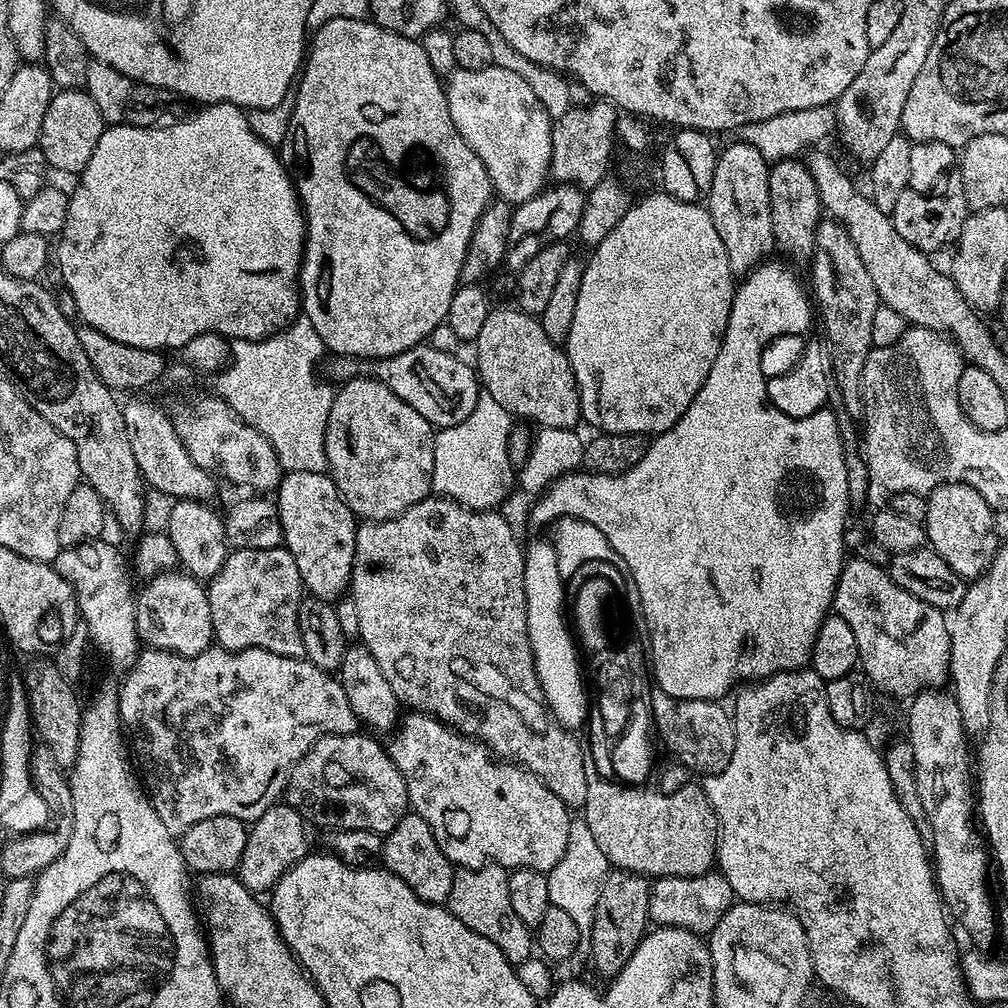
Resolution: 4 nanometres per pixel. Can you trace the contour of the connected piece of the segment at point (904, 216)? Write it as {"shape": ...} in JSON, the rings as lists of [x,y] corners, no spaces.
{"shape":[[[953,170],[942,174],[938,182],[928,192],[919,192],[908,187],[902,190],[898,202],[894,206],[891,217],[894,230],[910,242],[919,252],[933,254],[939,248],[955,245],[957,238],[962,234],[962,226],[967,222],[970,209],[966,202],[966,190],[962,186],[962,174]]]}

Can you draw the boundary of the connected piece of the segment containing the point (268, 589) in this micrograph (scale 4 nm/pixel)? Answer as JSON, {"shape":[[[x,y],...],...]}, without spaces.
{"shape":[[[283,546],[270,550],[237,548],[229,551],[222,570],[218,570],[218,574],[212,577],[207,585],[207,591],[210,615],[213,619],[212,634],[219,647],[231,652],[261,648],[283,656],[303,657],[304,647],[298,630],[298,606],[302,599],[302,585],[298,565],[294,563],[294,558],[288,553],[287,548]]]}

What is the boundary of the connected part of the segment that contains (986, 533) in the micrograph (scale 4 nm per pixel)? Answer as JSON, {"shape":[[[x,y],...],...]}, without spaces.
{"shape":[[[939,484],[927,493],[928,505],[924,519],[924,531],[927,543],[946,562],[950,568],[971,582],[988,569],[996,556],[998,539],[994,532],[993,507],[969,484]]]}

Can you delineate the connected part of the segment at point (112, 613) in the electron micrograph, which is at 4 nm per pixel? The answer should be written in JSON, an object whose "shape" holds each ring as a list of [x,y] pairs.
{"shape":[[[101,539],[69,544],[61,547],[54,567],[74,589],[78,616],[87,631],[91,647],[96,647],[108,659],[110,667],[124,674],[134,666],[142,643],[136,636],[137,593],[132,592],[132,580],[128,577],[130,568],[127,563],[124,565],[124,556],[120,551],[119,547]]]}

